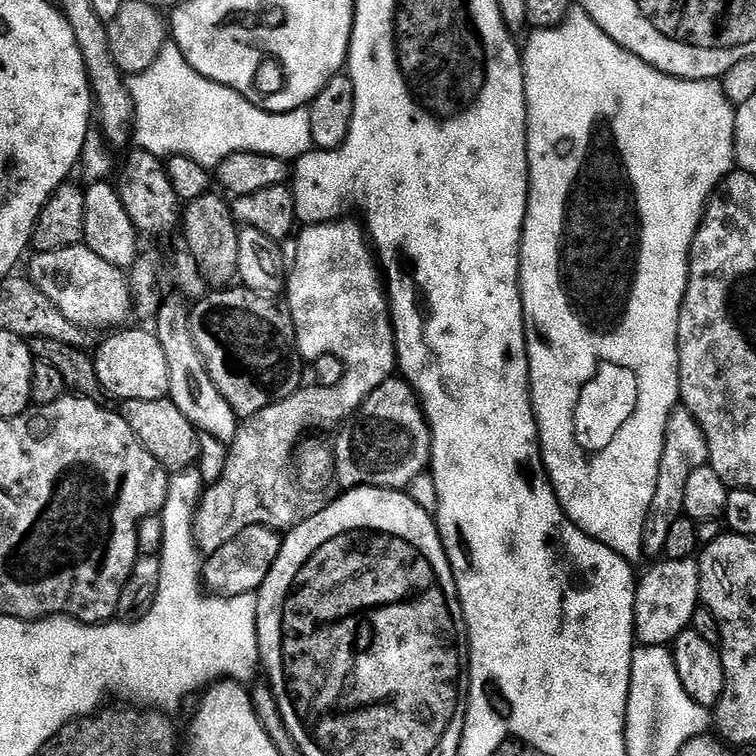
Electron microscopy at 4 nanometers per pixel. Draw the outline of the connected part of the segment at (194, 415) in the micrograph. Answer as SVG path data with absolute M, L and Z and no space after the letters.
M180 304L159 305L155 313L156 325L154 331L156 337L162 342L162 348L166 350L171 368L171 393L170 398L186 418L201 433L212 435L214 439L223 442L232 442L237 439L236 423L238 417L230 402L220 393L220 387L214 382L214 378L208 372L205 353L200 351L196 344L193 321L188 321L188 312Z

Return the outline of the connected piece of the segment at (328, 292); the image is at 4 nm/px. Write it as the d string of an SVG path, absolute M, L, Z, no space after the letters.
M349 218L331 220L329 224L310 224L299 233L300 241L296 244L296 261L290 264L290 279L286 289L287 309L299 325L299 339L305 353L313 357L322 355L336 355L346 365L351 374L345 375L344 381L337 388L315 389L313 396L297 394L279 400L273 408L268 408L258 420L258 427L274 442L285 444L296 440L299 432L304 428L322 426L324 424L343 425L347 416L361 411L365 400L383 386L385 382L393 379L398 368L397 330L393 323L393 313L390 311L390 300L386 295L386 284L382 278L382 268L377 257L372 257L366 232Z

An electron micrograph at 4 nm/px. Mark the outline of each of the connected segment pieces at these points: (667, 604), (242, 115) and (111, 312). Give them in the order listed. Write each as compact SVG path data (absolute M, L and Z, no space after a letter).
M664 558L661 561L661 564L654 565L645 576L641 575L636 586L636 635L641 645L671 645L684 632L691 629L695 612L702 604L700 594L702 585L701 565L695 559L669 560Z
M175 46L164 48L160 60L150 70L133 75L128 80L128 89L132 91L132 101L136 107L136 138L140 140L139 147L161 158L185 156L204 168L216 170L222 161L240 152L270 154L291 161L309 155L314 148L311 111L270 113L265 108L250 103L245 96L225 84L198 74Z
M84 242L54 250L53 252L36 252L33 260L27 261L27 279L31 280L50 302L54 302L70 322L78 327L91 330L91 328L119 329L127 325L134 308L134 288L126 277L125 269L115 268L106 258L94 254Z

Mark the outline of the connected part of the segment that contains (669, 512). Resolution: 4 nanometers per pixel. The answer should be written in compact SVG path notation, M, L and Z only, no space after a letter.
M677 406L668 420L668 437L664 440L664 460L660 463L660 478L656 483L656 494L650 509L646 534L646 548L649 553L663 553L666 546L666 534L670 526L685 515L686 484L690 476L709 463L708 436L694 418L694 414L683 406Z

